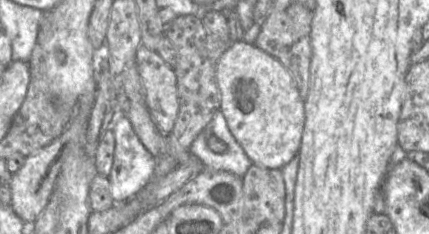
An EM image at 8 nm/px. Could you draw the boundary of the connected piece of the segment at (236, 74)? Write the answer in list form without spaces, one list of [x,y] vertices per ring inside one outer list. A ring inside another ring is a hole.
[[[244,40],[232,42],[220,56],[216,78],[221,95],[220,110],[228,128],[253,164],[281,169],[298,154],[305,122],[304,101],[291,73],[276,58]]]

